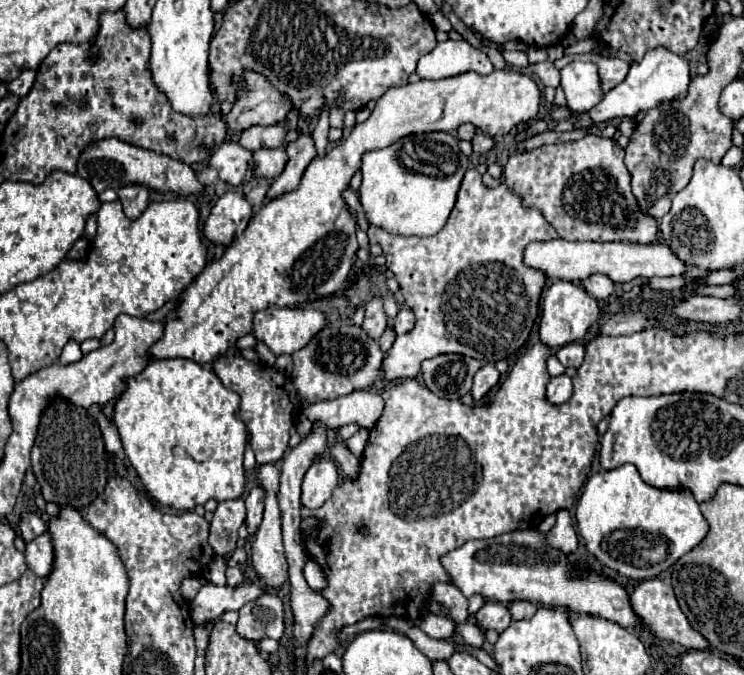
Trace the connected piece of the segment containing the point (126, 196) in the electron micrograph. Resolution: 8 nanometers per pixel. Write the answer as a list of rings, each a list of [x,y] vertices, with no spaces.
[[[126,185],[118,189],[118,199],[124,207],[126,217],[136,219],[148,207],[148,189],[144,185]]]

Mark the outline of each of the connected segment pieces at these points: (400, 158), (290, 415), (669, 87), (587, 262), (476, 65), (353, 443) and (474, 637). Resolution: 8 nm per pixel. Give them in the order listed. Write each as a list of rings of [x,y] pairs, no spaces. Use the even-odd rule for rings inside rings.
[[[416,133],[402,137],[400,141],[384,147],[384,149],[372,149],[364,153],[362,157],[362,185],[360,185],[360,203],[364,209],[364,215],[370,225],[380,227],[392,235],[416,235],[416,237],[430,237],[436,235],[446,219],[450,217],[450,211],[456,203],[456,193],[462,183],[462,177],[468,169],[468,157],[460,151],[458,139],[452,133]]]
[[[240,353],[218,357],[214,361],[214,373],[228,389],[240,395],[240,417],[246,423],[248,431],[252,433],[252,449],[256,453],[256,461],[276,463],[278,459],[282,459],[288,447],[288,437],[290,437],[288,431],[294,425],[294,413],[298,409],[296,391],[290,377],[274,369],[264,369],[256,363],[250,363]]]
[[[656,47],[650,49],[644,59],[640,63],[634,63],[628,71],[628,77],[616,85],[614,89],[610,89],[600,105],[594,105],[588,115],[594,123],[604,123],[610,119],[622,119],[622,117],[636,117],[638,111],[648,111],[658,107],[662,101],[672,101],[672,99],[682,99],[688,91],[688,83],[690,83],[690,65],[684,57],[664,49],[664,47]]]
[[[562,237],[550,241],[534,241],[524,249],[524,265],[546,273],[548,279],[582,281],[594,273],[608,275],[614,283],[632,281],[638,275],[644,277],[676,277],[684,275],[688,267],[670,251],[668,245],[650,243],[594,243],[594,241],[564,241]]]
[[[448,39],[444,43],[438,43],[416,65],[416,73],[420,79],[444,79],[466,71],[488,75],[492,73],[492,63],[482,49],[472,47],[464,39]]]
[[[362,429],[362,431],[358,431],[352,439],[348,439],[348,443],[346,443],[346,447],[354,453],[354,455],[362,455],[362,451],[364,451],[364,447],[366,447],[366,441],[368,441],[368,429]]]
[[[464,623],[460,627],[460,633],[466,643],[480,643],[480,647],[484,645],[484,633],[480,631],[480,627],[476,623]]]

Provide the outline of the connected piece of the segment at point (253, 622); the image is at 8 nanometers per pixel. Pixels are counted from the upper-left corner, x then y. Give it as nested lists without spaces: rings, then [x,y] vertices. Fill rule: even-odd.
[[[266,593],[256,601],[244,605],[240,609],[236,631],[240,637],[246,637],[250,641],[260,641],[264,637],[280,641],[286,631],[282,599],[274,593]]]

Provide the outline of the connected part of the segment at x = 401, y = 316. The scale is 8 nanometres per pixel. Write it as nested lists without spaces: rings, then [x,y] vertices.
[[[402,307],[398,311],[398,315],[394,317],[394,329],[396,329],[398,335],[408,333],[414,327],[414,323],[416,323],[416,317],[414,317],[414,313],[412,313],[410,307]]]

